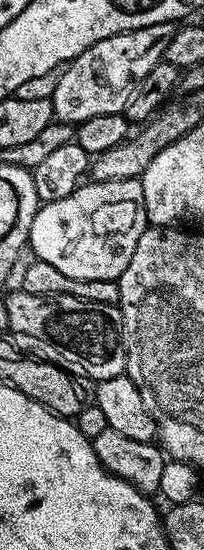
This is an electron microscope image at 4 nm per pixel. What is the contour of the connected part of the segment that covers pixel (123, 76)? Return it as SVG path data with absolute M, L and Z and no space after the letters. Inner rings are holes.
M162 22L128 30L125 34L95 42L85 52L78 54L72 62L66 63L50 99L55 118L60 122L78 124L89 120L89 116L122 114L137 84L149 76L153 64L164 61L167 45L176 29L176 23Z

